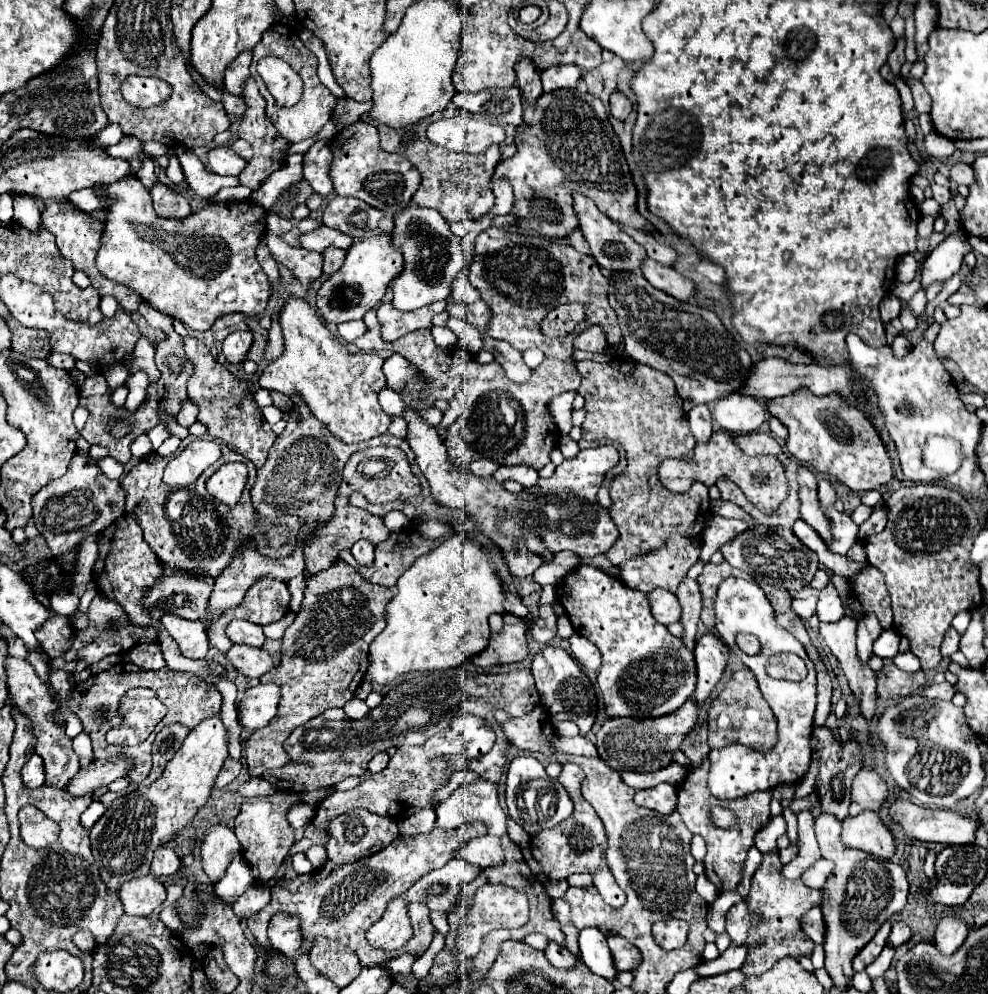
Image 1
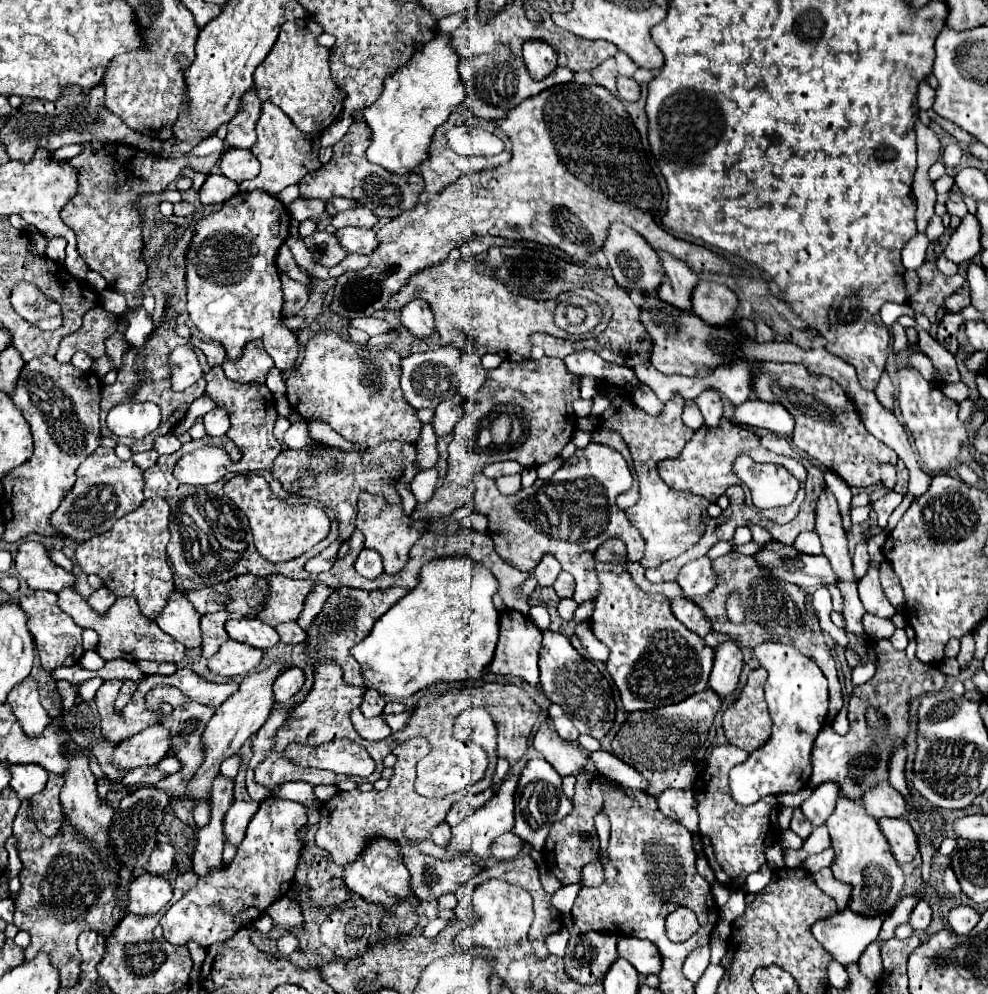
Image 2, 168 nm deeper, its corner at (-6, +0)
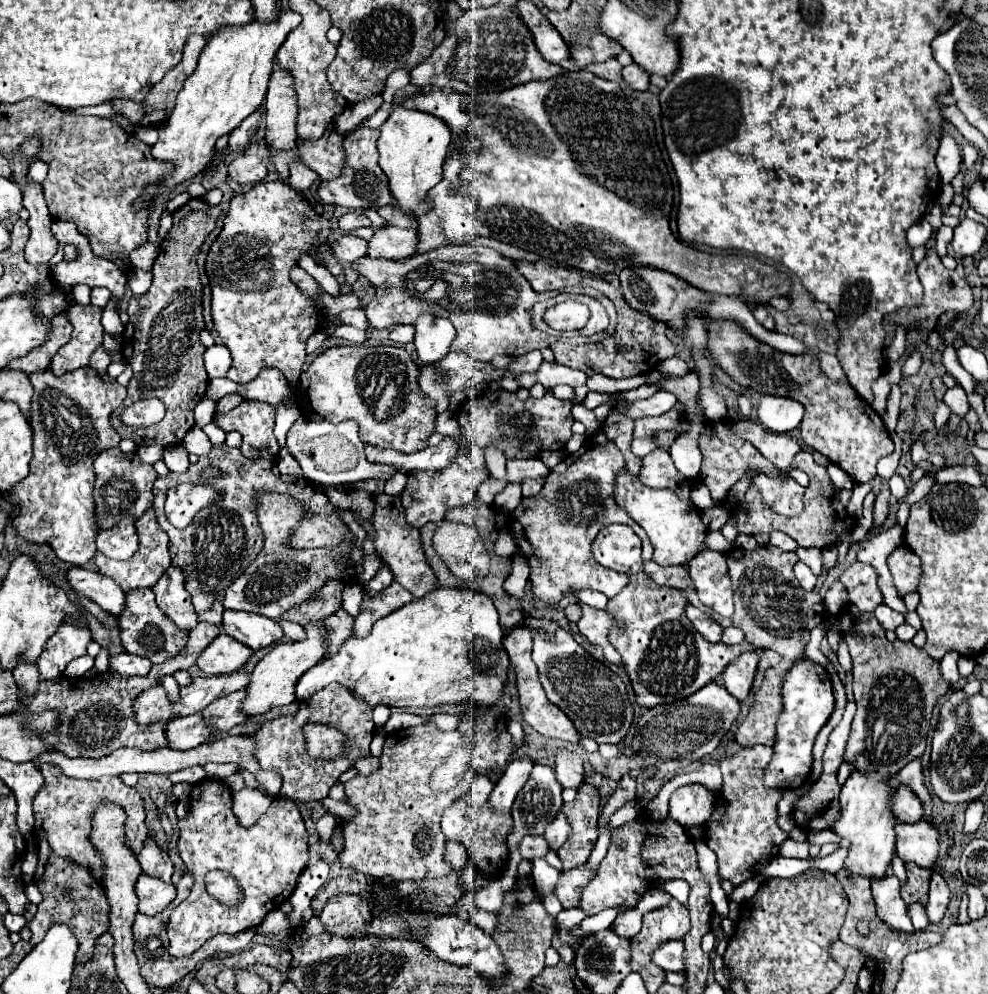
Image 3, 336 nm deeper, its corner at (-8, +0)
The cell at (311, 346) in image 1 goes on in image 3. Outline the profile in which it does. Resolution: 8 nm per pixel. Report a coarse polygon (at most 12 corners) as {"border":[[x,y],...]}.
{"border":[[334,346],[300,412],[356,420],[364,444],[420,452],[436,406],[398,346]]}

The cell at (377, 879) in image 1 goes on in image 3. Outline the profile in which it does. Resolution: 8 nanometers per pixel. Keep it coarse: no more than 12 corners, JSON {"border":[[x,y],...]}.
{"border":[[530,756],[512,760],[496,782],[490,802],[510,810],[534,768]]}

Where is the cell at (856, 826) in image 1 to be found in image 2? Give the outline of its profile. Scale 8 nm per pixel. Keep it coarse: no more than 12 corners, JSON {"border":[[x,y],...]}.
{"border":[[906,818],[878,826],[900,866],[912,862],[918,842]]}

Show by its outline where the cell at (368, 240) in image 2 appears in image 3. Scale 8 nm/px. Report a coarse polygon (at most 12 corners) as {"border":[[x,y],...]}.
{"border":[[396,226],[376,230],[368,256],[414,256],[418,232]]}

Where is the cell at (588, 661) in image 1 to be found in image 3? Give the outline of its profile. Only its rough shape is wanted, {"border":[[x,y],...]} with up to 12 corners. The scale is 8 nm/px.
{"border":[[582,606],[580,634],[604,650],[610,664],[622,666],[608,640],[620,622],[606,610]]}

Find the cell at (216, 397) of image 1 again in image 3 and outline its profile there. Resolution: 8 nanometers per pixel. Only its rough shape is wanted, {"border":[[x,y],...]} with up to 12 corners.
{"border":[[244,400],[214,424],[242,434],[246,458],[274,460],[274,406]]}

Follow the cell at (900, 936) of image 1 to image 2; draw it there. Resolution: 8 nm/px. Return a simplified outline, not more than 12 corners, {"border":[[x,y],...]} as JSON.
{"border":[[918,902],[908,924],[914,930],[926,930],[932,910],[926,902]]}

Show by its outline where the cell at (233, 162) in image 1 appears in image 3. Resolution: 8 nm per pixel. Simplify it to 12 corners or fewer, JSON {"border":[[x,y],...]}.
{"border":[[242,154],[228,166],[238,184],[254,184],[268,170],[260,158]]}

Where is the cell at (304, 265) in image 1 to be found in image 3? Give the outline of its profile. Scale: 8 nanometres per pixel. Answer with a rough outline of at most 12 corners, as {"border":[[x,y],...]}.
{"border":[[342,236],[332,244],[338,262],[356,262],[366,256],[368,242]]}

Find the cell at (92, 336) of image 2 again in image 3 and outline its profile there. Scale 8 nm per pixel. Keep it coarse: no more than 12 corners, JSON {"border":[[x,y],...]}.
{"border":[[74,304],[72,338],[50,362],[62,376],[90,364],[102,344],[100,308]]}

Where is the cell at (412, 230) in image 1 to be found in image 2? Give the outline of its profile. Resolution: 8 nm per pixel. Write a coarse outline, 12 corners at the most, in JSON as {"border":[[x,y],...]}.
{"border":[[422,298],[400,310],[400,322],[414,336],[430,336],[432,310]]}

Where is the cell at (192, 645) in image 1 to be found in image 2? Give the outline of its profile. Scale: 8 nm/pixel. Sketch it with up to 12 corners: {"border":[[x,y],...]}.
{"border":[[180,592],[156,624],[184,644],[200,650],[200,616]]}

